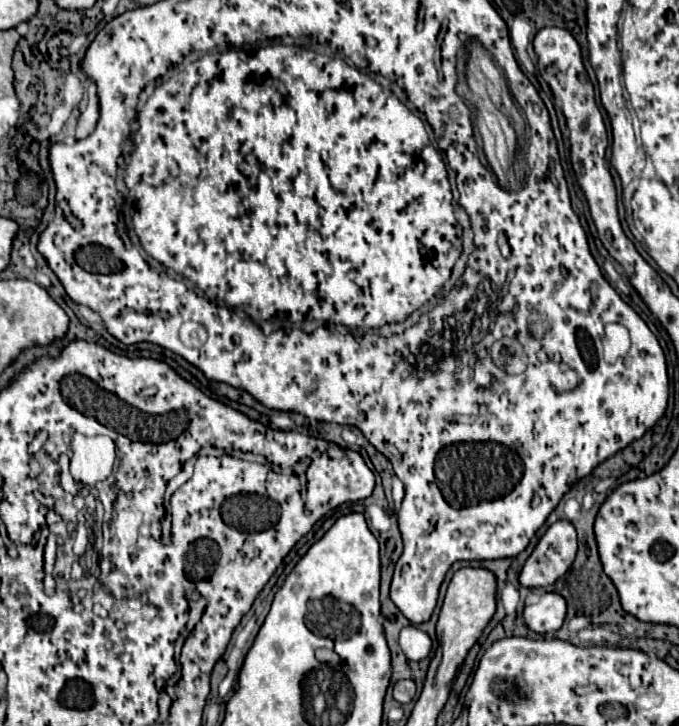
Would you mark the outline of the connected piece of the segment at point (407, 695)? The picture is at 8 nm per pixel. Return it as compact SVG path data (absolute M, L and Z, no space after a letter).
M403 679L403 681L399 681L399 683L395 685L395 689L393 689L393 697L395 697L399 703L409 703L409 701L415 697L415 689L417 689L415 681L411 681L411 679Z

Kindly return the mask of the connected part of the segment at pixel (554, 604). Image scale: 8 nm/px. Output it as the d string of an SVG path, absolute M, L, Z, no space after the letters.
M555 591L545 593L539 599L539 603L527 605L525 611L523 611L525 625L535 633L553 633L553 631L557 631L563 625L565 615L567 615L567 603Z

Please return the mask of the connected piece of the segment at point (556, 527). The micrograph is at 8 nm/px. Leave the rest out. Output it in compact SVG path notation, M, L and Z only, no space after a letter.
M571 521L553 523L525 561L519 581L523 587L553 585L575 561L577 533Z

